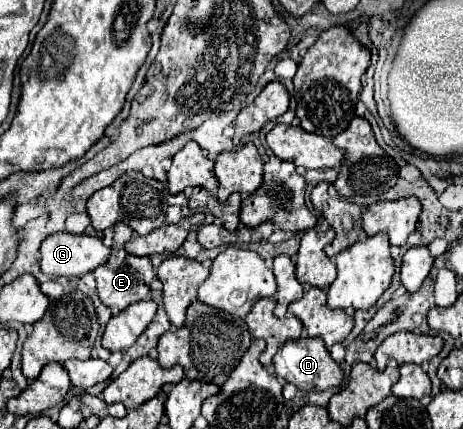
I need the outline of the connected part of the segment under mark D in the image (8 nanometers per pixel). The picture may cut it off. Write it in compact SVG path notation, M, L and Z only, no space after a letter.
M297 338L285 342L277 354L273 356L273 366L275 366L275 376L283 382L295 384L299 390L327 390L327 388L337 388L343 382L343 370L341 366L329 356L325 344L321 338Z

